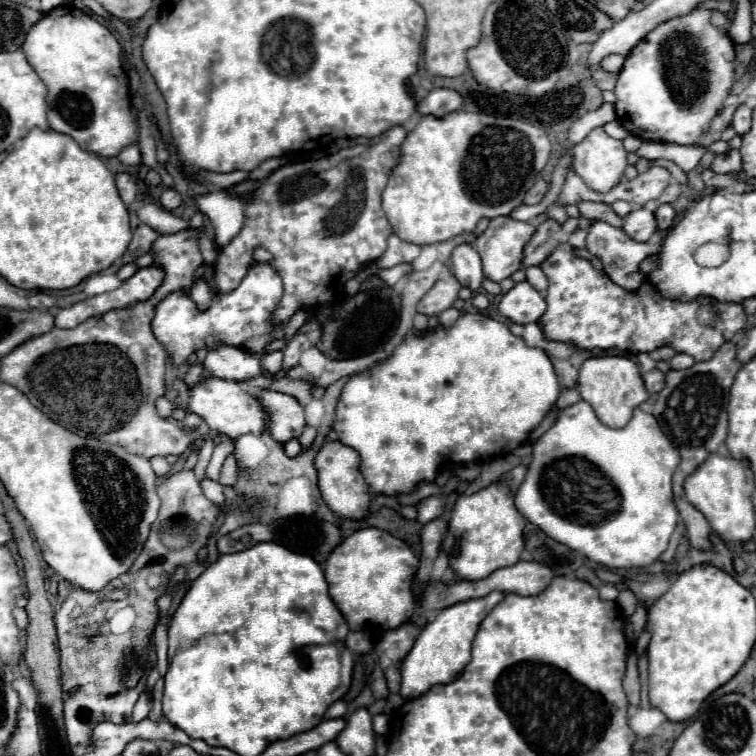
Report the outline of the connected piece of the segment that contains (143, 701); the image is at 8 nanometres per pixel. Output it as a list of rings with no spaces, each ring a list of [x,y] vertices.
[[[143,691],[141,697],[137,699],[135,703],[135,709],[133,709],[133,721],[141,721],[145,719],[153,709],[153,693],[151,691]]]

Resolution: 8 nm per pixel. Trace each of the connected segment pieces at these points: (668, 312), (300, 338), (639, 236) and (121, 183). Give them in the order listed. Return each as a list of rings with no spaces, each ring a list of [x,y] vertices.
[[[559,245],[541,263],[541,269],[549,279],[549,287],[545,293],[547,311],[539,319],[543,335],[551,341],[571,343],[577,349],[619,349],[637,355],[641,351],[651,353],[663,345],[669,345],[679,353],[691,355],[695,361],[705,361],[711,359],[725,341],[731,341],[739,329],[747,327],[747,313],[741,303],[721,303],[713,297],[697,297],[693,301],[667,299],[649,281],[645,281],[637,291],[625,291],[623,287],[615,285],[605,271],[595,269],[591,261],[575,257],[571,245]]]
[[[295,333],[293,339],[287,343],[285,351],[283,351],[283,369],[291,369],[299,363],[299,357],[305,349],[309,349],[311,343],[309,343],[309,337],[305,333]]]
[[[645,207],[631,211],[627,217],[623,217],[623,231],[635,241],[649,241],[651,235],[657,231],[653,211]]]
[[[119,173],[119,175],[115,175],[115,181],[117,181],[117,189],[119,189],[119,195],[121,195],[123,203],[125,205],[135,203],[135,199],[137,199],[137,185],[135,185],[133,177],[129,173]]]

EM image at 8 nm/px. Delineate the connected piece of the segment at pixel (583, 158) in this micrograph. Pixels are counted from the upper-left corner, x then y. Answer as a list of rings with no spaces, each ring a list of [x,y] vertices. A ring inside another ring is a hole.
[[[601,127],[593,129],[581,143],[569,149],[571,155],[571,169],[585,181],[585,185],[593,191],[607,193],[617,183],[623,181],[623,173],[627,167],[627,151],[623,149],[623,141],[609,137]]]

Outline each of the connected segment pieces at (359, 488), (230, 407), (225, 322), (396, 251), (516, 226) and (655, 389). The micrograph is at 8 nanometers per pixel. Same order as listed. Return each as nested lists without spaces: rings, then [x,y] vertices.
[[[329,441],[321,447],[315,457],[315,467],[319,471],[319,489],[327,507],[345,519],[365,519],[371,505],[371,489],[359,469],[359,453],[339,441]]]
[[[209,377],[205,381],[199,381],[195,385],[195,389],[189,389],[183,381],[175,381],[173,385],[167,387],[167,397],[171,399],[173,405],[203,417],[203,421],[211,427],[211,431],[227,435],[231,439],[237,439],[245,433],[261,435],[265,429],[269,429],[267,413],[261,407],[261,401],[255,395],[251,395],[249,391],[245,391],[241,387],[241,383],[235,383],[235,381]]]
[[[253,263],[243,277],[243,281],[229,293],[217,291],[213,295],[211,305],[205,311],[199,311],[191,301],[189,293],[173,291],[155,307],[155,315],[151,321],[151,331],[155,339],[165,347],[171,363],[175,367],[183,365],[191,353],[197,353],[201,347],[209,351],[229,345],[237,349],[245,349],[253,355],[265,355],[267,343],[273,339],[273,311],[283,295],[283,283],[279,273],[269,263]]]
[[[391,235],[387,241],[387,251],[379,259],[375,259],[375,265],[385,269],[385,267],[395,267],[399,263],[411,263],[419,255],[419,251],[421,251],[419,245],[399,241],[397,235]]]
[[[511,217],[491,219],[489,227],[473,241],[481,255],[483,273],[487,279],[501,283],[521,267],[523,245],[531,239],[535,227]]]
[[[657,369],[645,373],[645,375],[643,375],[643,381],[645,381],[645,387],[647,387],[647,391],[649,391],[651,395],[659,393],[659,391],[665,387],[665,375],[663,375],[661,371],[657,371]]]

